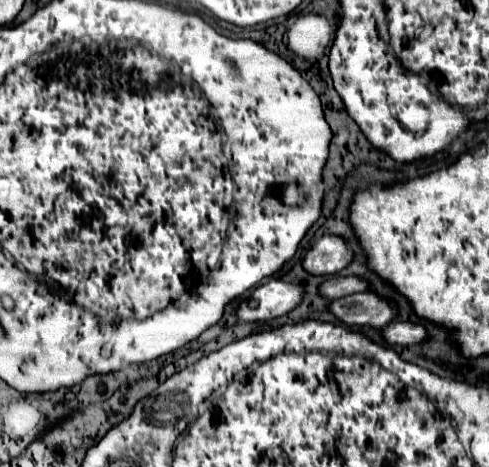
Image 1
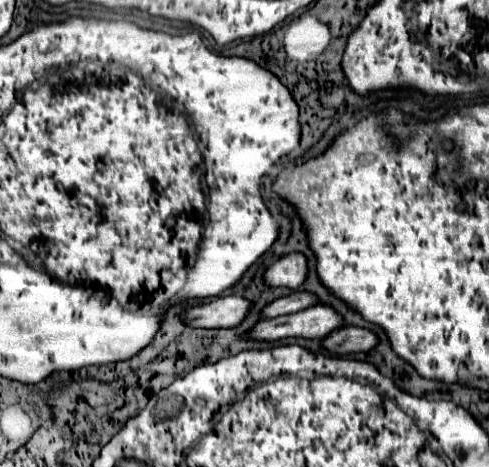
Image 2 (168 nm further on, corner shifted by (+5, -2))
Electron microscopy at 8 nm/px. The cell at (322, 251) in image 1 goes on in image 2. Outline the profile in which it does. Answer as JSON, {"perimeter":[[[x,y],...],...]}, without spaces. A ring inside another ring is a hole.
{"perimeter":[[[299,252],[283,254],[279,260],[267,266],[263,282],[269,288],[289,288],[297,290],[307,276],[307,260]]]}

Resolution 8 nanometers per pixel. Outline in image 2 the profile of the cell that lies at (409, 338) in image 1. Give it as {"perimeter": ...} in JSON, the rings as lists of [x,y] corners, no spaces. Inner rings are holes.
{"perimeter":[[[339,328],[329,332],[321,340],[321,348],[331,354],[355,354],[355,352],[367,352],[377,344],[377,336],[371,330],[365,328]]]}

